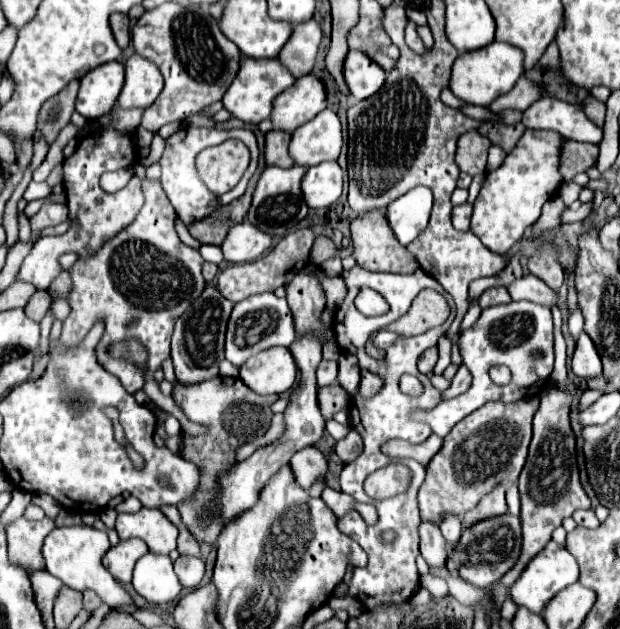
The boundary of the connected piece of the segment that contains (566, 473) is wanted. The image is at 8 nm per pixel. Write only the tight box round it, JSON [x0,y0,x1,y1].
[500,386,590,590]

